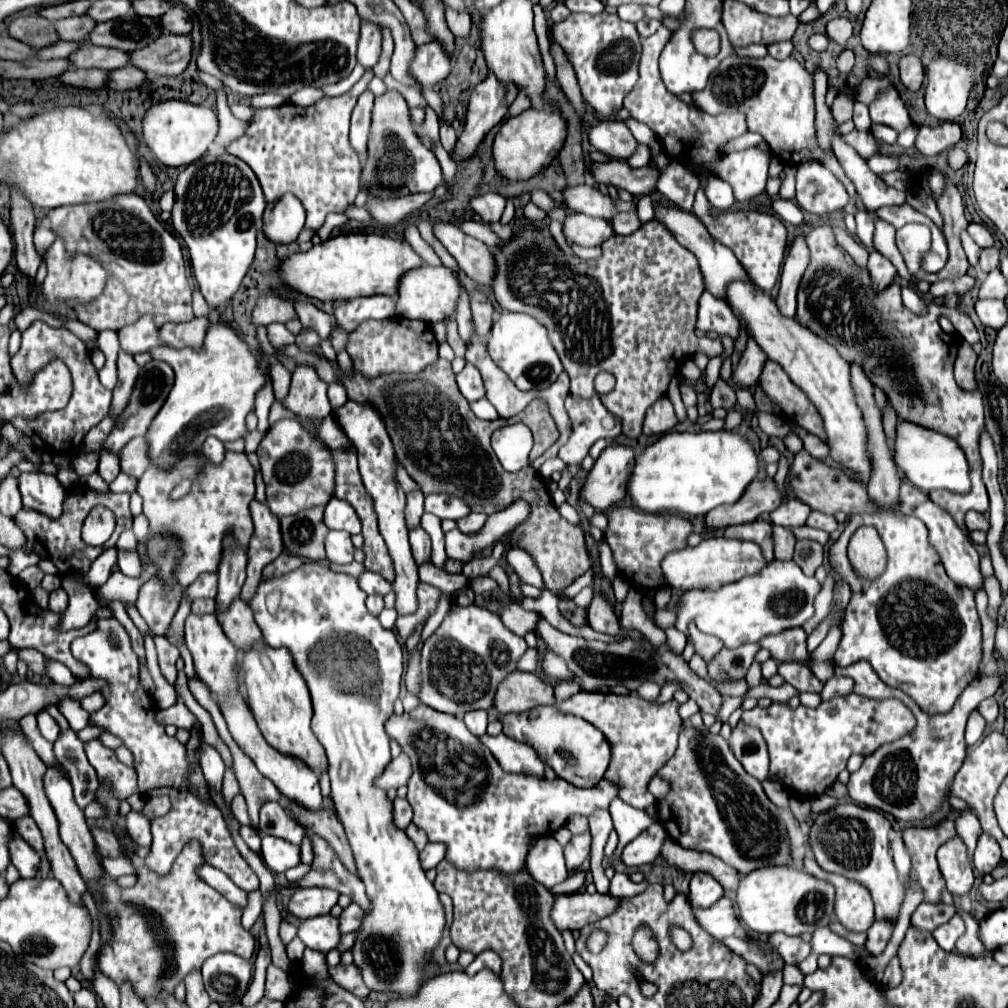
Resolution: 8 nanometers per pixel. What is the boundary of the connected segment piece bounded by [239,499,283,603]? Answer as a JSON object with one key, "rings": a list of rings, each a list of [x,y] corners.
{"rings":[[[251,501],[249,505],[251,517],[253,517],[253,537],[247,551],[247,579],[241,589],[241,599],[249,603],[249,599],[255,595],[255,587],[261,581],[261,571],[267,563],[277,559],[277,555],[283,551],[281,541],[281,529],[279,529],[279,517],[271,513],[271,509],[259,501]]]}

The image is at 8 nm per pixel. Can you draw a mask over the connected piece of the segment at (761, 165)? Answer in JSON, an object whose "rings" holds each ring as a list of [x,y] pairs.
{"rings":[[[757,147],[735,151],[721,157],[719,167],[715,167],[715,175],[733,187],[737,201],[749,201],[765,191],[769,159],[771,155]]]}

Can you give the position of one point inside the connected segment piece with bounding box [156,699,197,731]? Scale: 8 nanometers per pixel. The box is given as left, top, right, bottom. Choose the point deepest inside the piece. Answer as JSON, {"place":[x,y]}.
{"place":[178,715]}

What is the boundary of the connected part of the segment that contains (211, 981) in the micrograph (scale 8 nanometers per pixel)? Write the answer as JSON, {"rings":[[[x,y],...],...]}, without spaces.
{"rings":[[[231,953],[209,957],[203,963],[201,971],[205,991],[217,1003],[239,1001],[251,983],[251,963]]]}

